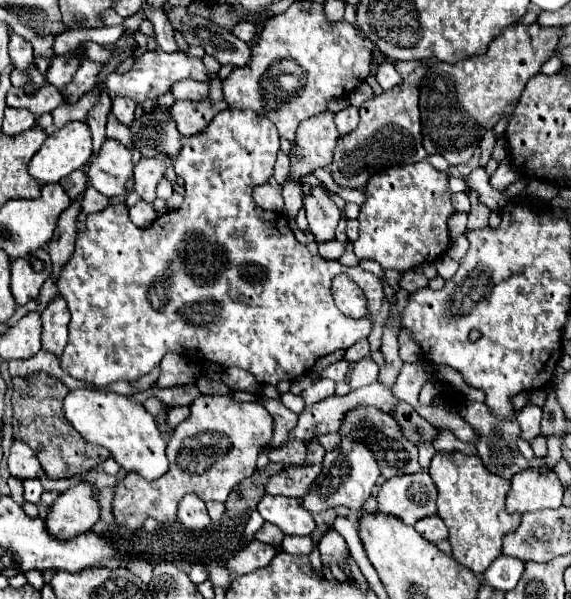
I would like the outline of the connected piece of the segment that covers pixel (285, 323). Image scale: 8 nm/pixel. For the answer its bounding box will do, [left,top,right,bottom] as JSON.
[57,108,385,388]

